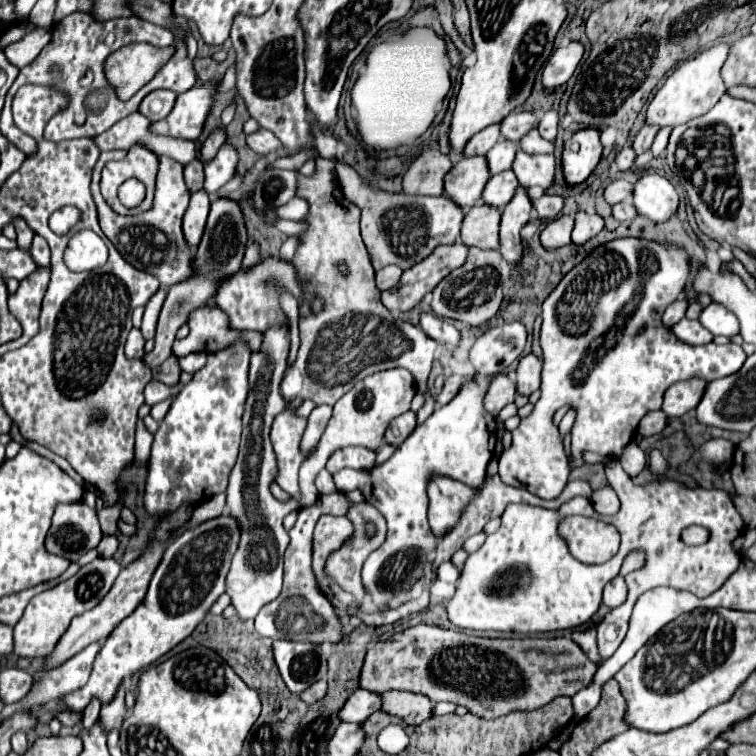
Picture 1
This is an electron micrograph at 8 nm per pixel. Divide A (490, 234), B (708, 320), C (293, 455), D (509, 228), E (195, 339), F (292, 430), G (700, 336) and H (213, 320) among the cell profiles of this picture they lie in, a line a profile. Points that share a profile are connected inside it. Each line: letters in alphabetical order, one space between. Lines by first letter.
A
B
C F
D
E H
G

